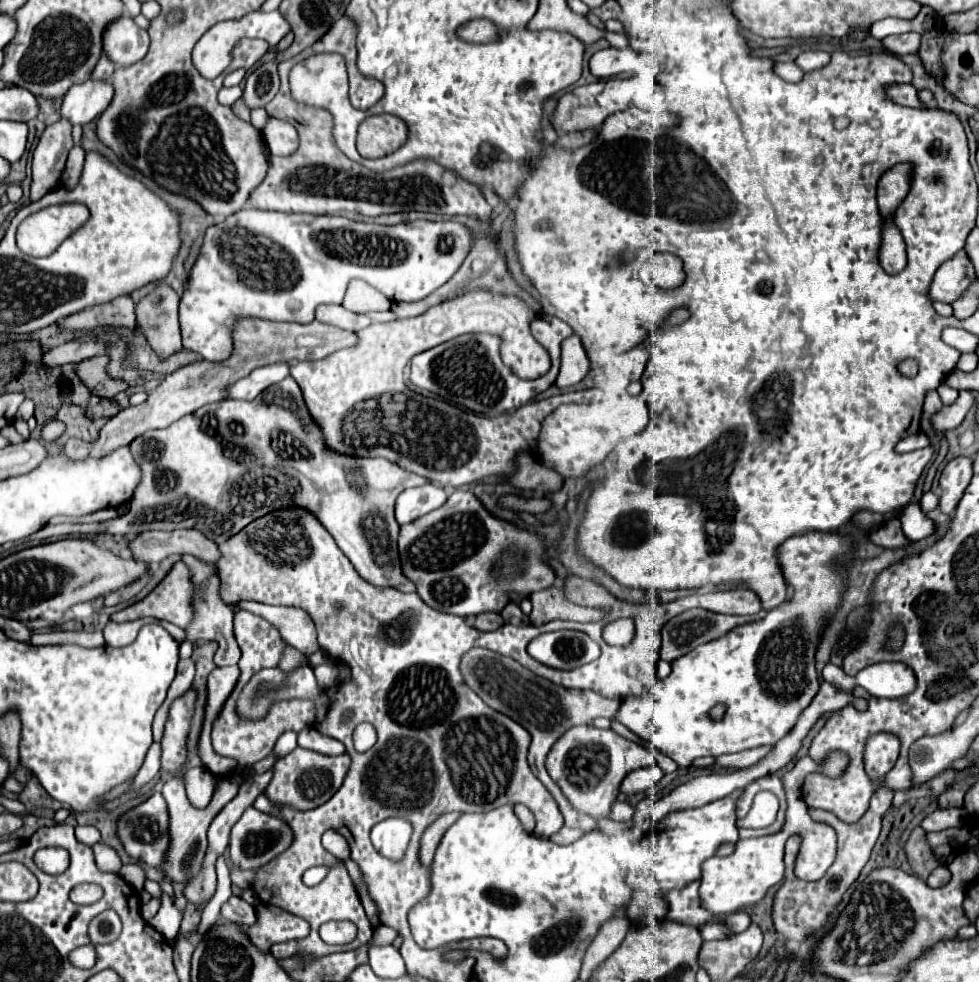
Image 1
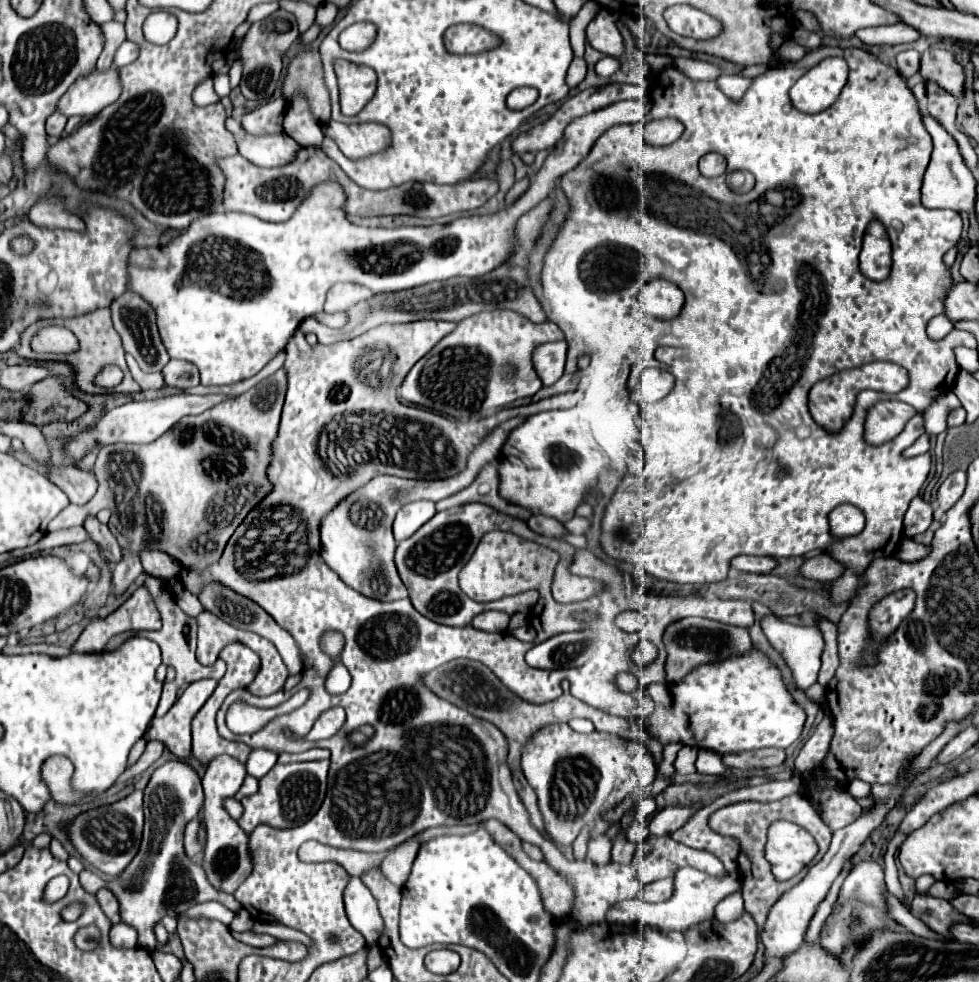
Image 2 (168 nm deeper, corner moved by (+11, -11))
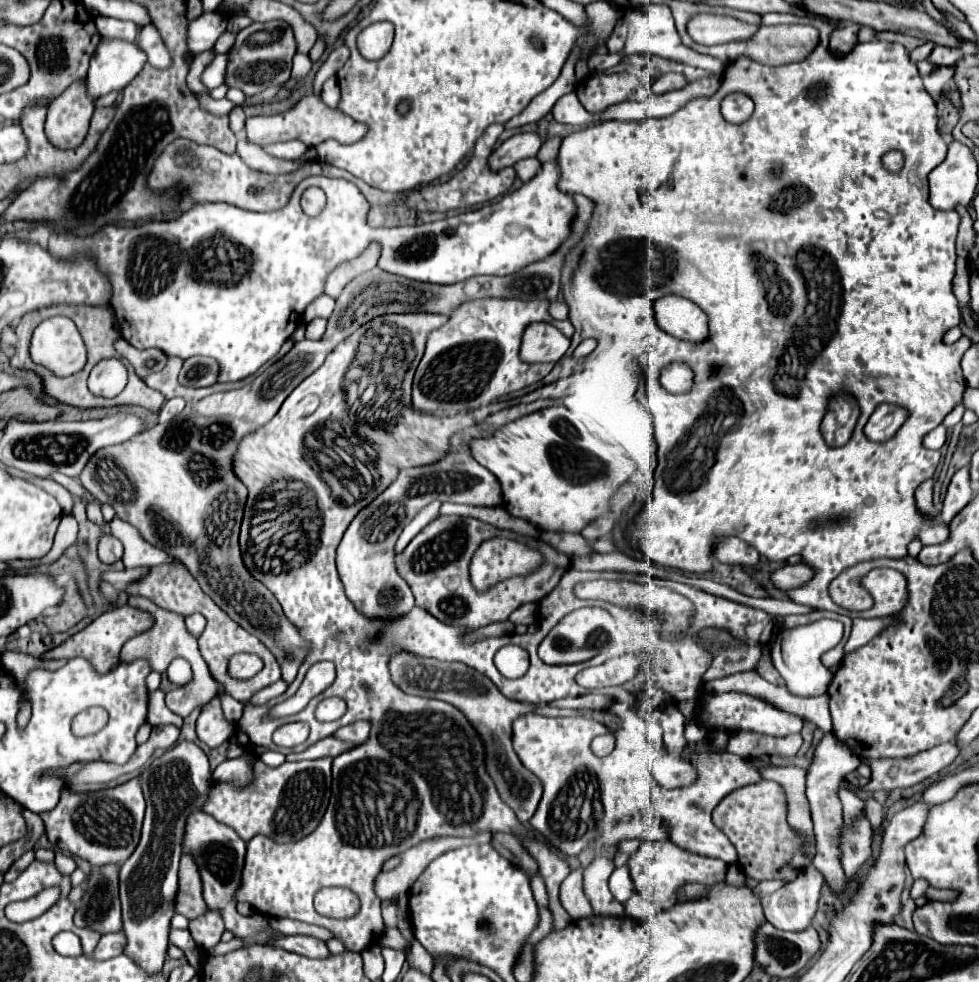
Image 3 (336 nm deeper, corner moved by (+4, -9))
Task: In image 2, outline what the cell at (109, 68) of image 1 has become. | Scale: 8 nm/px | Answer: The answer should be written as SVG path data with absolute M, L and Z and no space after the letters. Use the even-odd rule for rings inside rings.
M116 20L100 24L100 28L102 28L102 34L104 34L104 50L102 50L102 56L98 58L96 68L98 70L108 70L112 66L114 52L126 40L126 32L124 32L124 24L120 24Z

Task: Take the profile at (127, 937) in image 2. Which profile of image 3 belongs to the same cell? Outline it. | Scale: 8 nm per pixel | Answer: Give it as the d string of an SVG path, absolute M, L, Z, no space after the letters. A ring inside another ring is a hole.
M123 932L105 934L105 936L101 936L95 954L97 954L97 958L113 958L113 956L123 954L125 944L127 944L127 938Z

